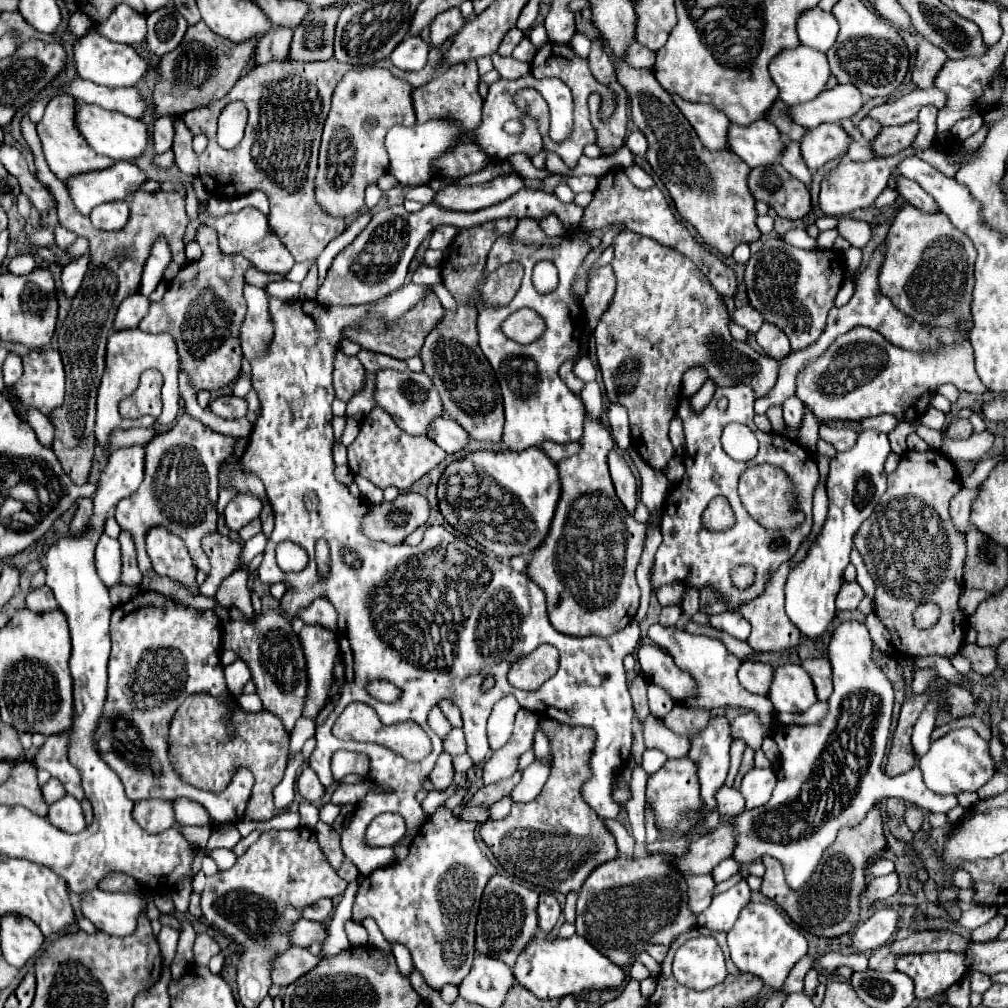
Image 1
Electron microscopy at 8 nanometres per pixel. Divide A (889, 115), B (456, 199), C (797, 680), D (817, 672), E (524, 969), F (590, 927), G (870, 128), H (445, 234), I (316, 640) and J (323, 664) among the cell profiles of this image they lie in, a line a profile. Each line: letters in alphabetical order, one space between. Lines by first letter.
A
B
C
D
E
F
G
H
I J

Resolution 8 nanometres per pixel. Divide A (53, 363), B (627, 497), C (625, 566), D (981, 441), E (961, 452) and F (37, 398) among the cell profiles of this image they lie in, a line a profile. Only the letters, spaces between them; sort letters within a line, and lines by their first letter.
A F
B
C
D E

